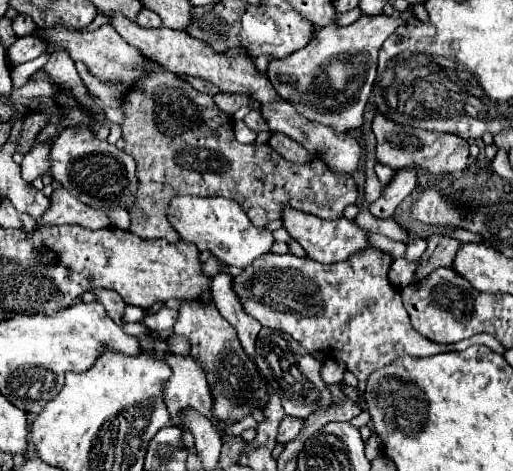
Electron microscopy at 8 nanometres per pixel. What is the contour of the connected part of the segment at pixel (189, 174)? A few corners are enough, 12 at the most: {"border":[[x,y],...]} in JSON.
{"border":[[151,69],[125,97],[129,231],[179,241],[175,195],[339,219],[351,175],[243,145],[189,81]]}

